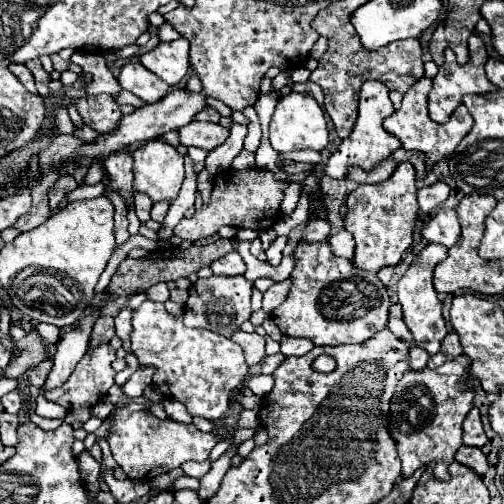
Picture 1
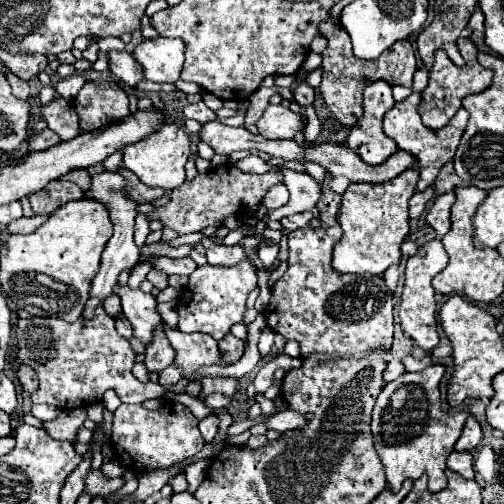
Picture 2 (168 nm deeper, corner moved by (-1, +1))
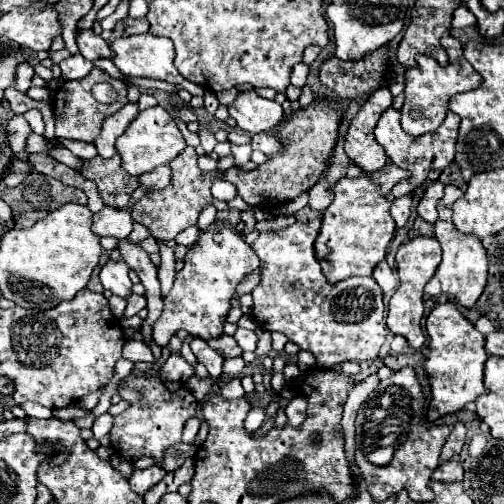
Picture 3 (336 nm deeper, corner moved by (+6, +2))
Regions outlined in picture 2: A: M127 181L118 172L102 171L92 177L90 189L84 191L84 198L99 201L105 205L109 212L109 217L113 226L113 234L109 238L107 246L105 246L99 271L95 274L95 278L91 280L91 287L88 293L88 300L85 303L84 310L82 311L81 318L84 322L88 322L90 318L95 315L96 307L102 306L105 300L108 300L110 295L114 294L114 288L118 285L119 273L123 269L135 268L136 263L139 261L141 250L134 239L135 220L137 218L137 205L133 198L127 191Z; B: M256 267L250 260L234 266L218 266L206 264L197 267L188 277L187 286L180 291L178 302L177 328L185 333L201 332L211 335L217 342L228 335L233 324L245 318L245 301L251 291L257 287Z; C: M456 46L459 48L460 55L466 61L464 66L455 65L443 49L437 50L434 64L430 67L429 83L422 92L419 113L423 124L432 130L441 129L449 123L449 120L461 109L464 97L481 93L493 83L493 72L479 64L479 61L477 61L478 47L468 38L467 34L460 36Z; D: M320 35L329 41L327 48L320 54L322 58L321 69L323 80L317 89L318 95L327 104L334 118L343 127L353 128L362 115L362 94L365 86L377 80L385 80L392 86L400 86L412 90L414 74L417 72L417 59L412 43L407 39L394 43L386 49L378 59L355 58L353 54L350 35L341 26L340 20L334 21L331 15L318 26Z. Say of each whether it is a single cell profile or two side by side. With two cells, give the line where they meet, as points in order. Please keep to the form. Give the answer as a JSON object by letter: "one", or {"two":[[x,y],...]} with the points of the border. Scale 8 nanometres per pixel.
{"A":"one","B":"one","C":"one","D":"one"}

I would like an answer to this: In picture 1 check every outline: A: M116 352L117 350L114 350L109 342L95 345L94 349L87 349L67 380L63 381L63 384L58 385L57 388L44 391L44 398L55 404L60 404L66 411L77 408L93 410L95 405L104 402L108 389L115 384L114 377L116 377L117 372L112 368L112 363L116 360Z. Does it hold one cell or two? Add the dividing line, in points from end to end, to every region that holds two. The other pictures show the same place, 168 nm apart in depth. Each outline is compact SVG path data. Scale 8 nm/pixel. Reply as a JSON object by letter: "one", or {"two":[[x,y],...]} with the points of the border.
{"A":"one"}

